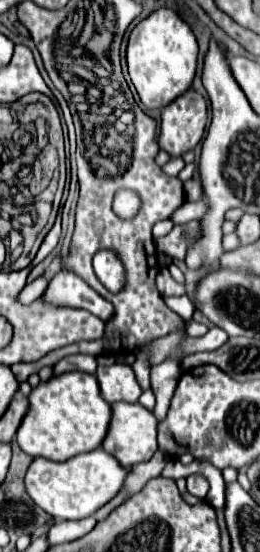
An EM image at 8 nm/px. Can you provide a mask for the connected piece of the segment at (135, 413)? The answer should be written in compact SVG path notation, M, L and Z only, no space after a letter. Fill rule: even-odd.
M113 403L111 405L111 421L109 421L109 429L105 435L105 443L101 445L109 455L113 455L125 469L131 469L135 463L141 461L149 461L153 457L153 453L157 451L157 419L153 417L151 411L147 411L143 405L139 403Z

